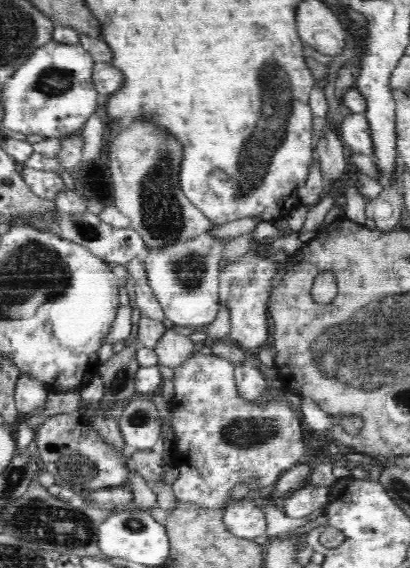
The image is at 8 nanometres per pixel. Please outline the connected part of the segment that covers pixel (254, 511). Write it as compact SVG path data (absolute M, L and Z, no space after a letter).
M243 498L239 503L231 502L231 505L227 505L222 520L225 527L241 539L261 541L264 537L266 521L263 510L259 506L255 507L253 501L247 501L247 498Z

